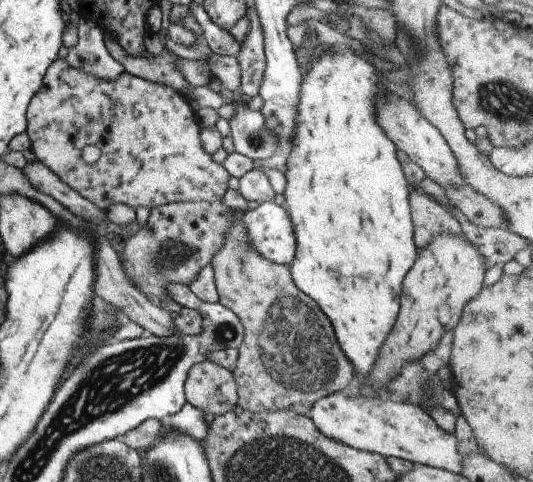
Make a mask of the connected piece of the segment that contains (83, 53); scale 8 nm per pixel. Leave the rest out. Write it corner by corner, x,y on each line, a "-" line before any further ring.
80,17
77,23
77,42
68,48
64,60
68,66
93,74
102,80
114,80
123,70
112,59
103,41
104,31
90,19

